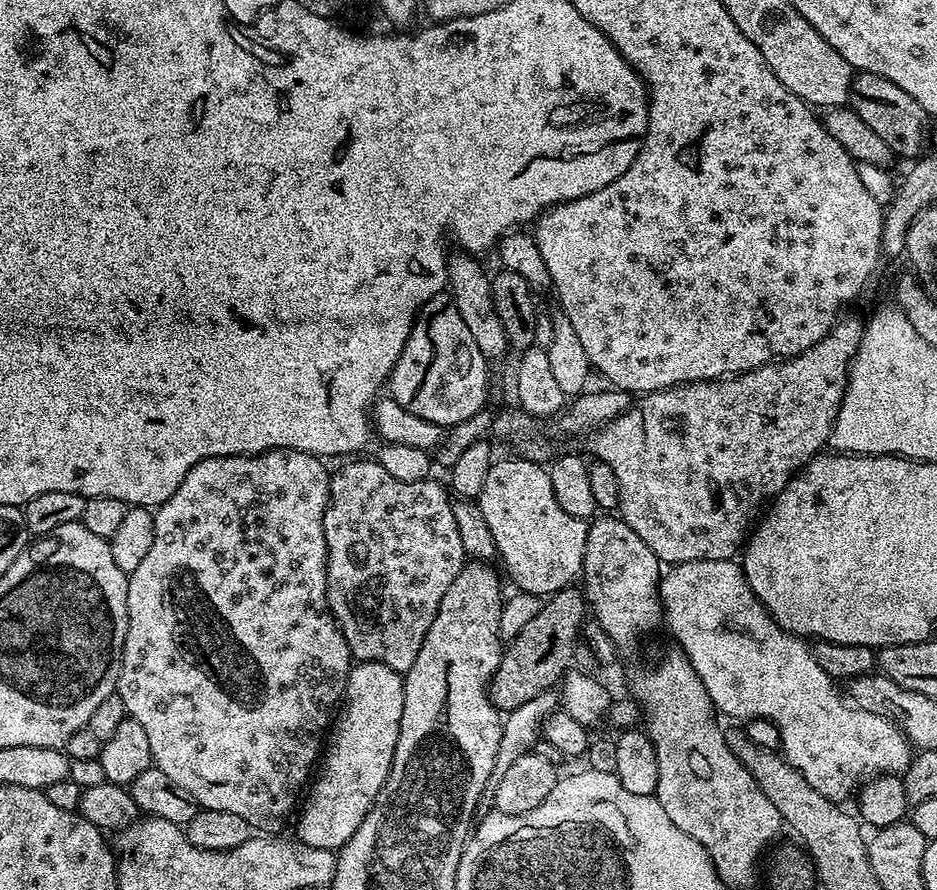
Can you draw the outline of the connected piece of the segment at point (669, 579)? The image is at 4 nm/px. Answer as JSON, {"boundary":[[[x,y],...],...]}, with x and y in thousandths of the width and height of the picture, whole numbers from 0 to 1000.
{"boundary":[[[784,628],[746,629],[745,631],[728,631],[716,635],[708,644],[704,653],[704,682],[708,700],[710,702],[713,700],[718,717],[726,722],[723,724],[725,731],[729,733],[733,742],[741,748],[745,762],[749,762],[749,771],[753,771],[753,780],[758,780],[760,792],[763,793],[765,801],[773,803],[774,800],[779,804],[777,807],[785,811],[797,811],[808,807],[824,809],[828,819],[832,821],[832,840],[837,853],[854,866],[857,874],[860,874],[860,878],[864,879],[864,882],[869,883],[875,892],[884,894],[888,900],[901,901],[904,894],[910,893],[909,896],[912,896],[916,887],[927,874],[945,870],[963,870],[968,865],[969,858],[974,854],[975,842],[965,827],[964,820],[954,811],[941,807],[941,802],[920,798],[915,791],[910,791],[898,774],[898,779],[892,774],[895,773],[893,765],[888,764],[886,757],[882,757],[882,753],[877,753],[877,748],[873,748],[866,727],[855,716],[846,715],[845,711],[837,709],[835,703],[830,703],[830,699],[826,699],[826,694],[815,684],[813,676],[805,667],[805,663],[800,663],[794,648],[793,637]]]}

